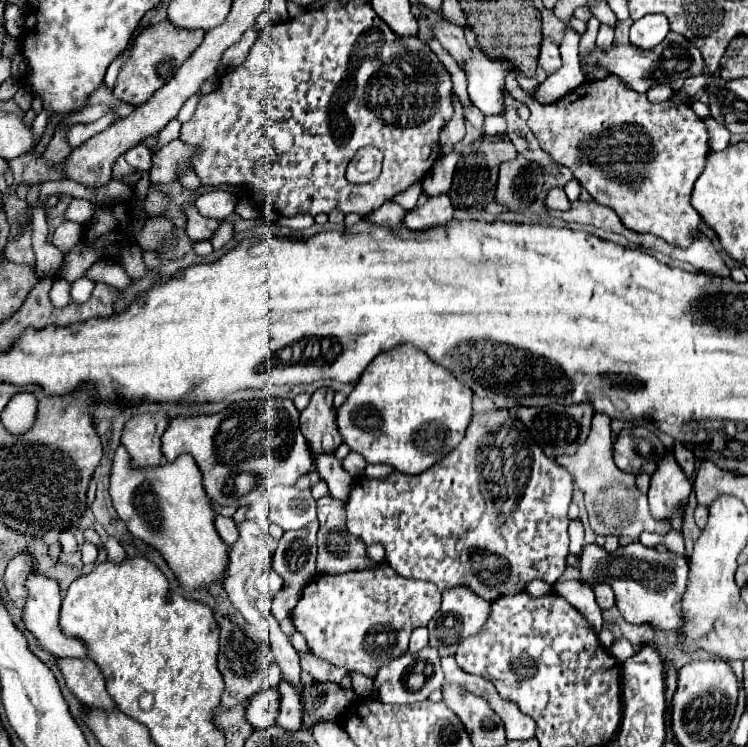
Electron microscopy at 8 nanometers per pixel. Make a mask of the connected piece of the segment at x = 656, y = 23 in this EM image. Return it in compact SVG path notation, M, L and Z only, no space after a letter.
M653 13L637 19L631 25L629 37L631 37L631 45L641 49L653 49L667 37L667 33L669 33L669 23L665 15Z

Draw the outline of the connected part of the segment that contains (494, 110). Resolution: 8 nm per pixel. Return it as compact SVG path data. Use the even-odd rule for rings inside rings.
M469 31L465 33L469 47L473 49L471 61L467 61L465 73L469 81L469 97L473 105L483 113L483 115L503 115L505 113L505 67L499 65L497 61L491 61L483 57L475 49L475 33Z

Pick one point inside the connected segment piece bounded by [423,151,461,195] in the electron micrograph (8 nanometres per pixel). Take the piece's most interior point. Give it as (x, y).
(438, 181)

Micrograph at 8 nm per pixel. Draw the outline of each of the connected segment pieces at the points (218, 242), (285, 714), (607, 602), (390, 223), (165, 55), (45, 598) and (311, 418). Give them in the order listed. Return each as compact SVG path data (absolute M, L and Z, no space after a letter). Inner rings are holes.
M221 223L221 227L217 229L217 233L215 233L215 237L213 237L213 249L215 251L219 251L219 249L223 249L223 245L229 241L233 237L233 225L231 223Z
M281 679L279 693L281 693L281 713L277 717L277 725L285 727L285 731L303 729L303 705L297 691L287 681Z
M605 583L595 585L593 591L595 591L595 599L597 599L597 603L599 603L599 607L603 611L607 611L607 609L611 609L615 605L615 597L613 597L613 591L611 591L609 585L605 585Z
M387 201L385 205L381 205L379 209L375 209L367 219L375 225L385 225L385 227L397 227L403 223L407 211L395 203L395 201Z
M161 21L153 27L143 29L131 45L131 59L121 69L117 83L113 87L113 95L119 101L135 107L147 103L153 97L153 93L159 87L163 87L163 83L167 83L173 77L173 73L177 73L177 69L191 57L191 53L201 45L201 41L203 41L201 29L185 31L169 21Z
M29 575L29 581L27 581L27 603L25 603L25 611L23 611L23 621L25 621L25 627L35 635L35 639L39 641L39 645L49 651L53 657L59 657L59 659L73 659L73 657L89 657L87 649L85 649L85 643L75 639L75 637L69 637L61 631L59 627L59 607L61 607L61 589L59 589L59 583L55 579L49 579L49 577L43 577L43 575Z
M321 387L311 395L309 405L301 411L301 431L315 455L323 453L321 447L323 433L331 433L335 437L335 447L343 443L337 431L337 409L333 405L333 397L335 397L333 389Z

